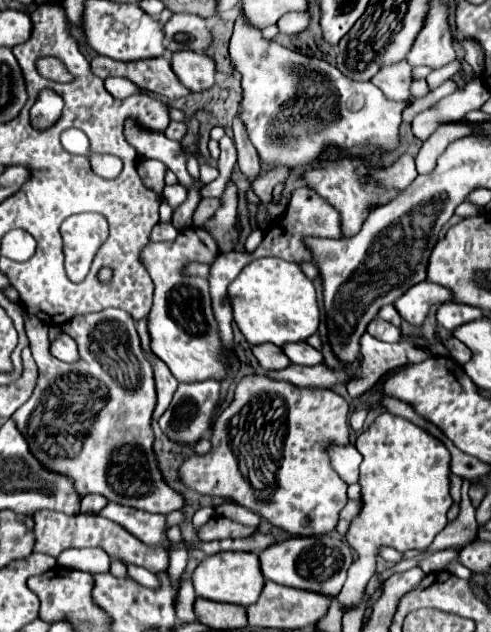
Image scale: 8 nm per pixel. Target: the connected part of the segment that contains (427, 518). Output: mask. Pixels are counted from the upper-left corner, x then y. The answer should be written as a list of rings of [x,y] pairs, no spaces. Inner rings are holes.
[[[384,412],[358,436],[354,446],[364,458],[358,480],[362,486],[362,508],[346,532],[348,544],[358,552],[358,560],[350,566],[348,580],[338,594],[344,614],[362,602],[366,584],[376,570],[378,548],[392,546],[400,552],[428,548],[434,536],[448,524],[446,512],[452,506],[448,494],[450,452],[412,422]]]

